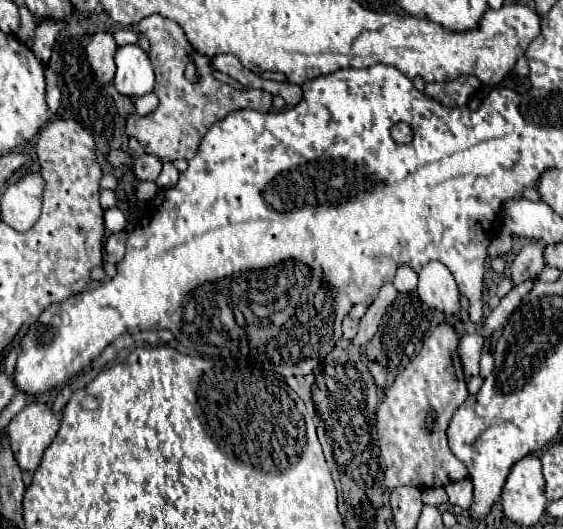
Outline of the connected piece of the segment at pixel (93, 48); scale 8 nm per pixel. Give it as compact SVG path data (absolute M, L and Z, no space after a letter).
M98 32L92 36L90 44L86 46L88 62L96 74L96 78L102 84L110 84L116 74L116 64L114 64L114 54L116 54L116 42L112 34L108 32Z

